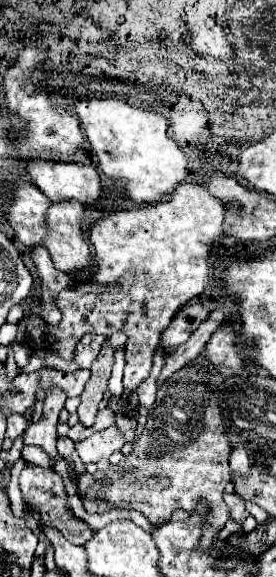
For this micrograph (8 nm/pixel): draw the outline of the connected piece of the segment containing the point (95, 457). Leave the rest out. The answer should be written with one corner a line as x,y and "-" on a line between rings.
108,427
104,431
98,431
90,435
88,439
80,441
76,445
76,453
84,463
98,463
100,459
108,459
114,451
120,451
124,445
124,437
120,435
118,427

